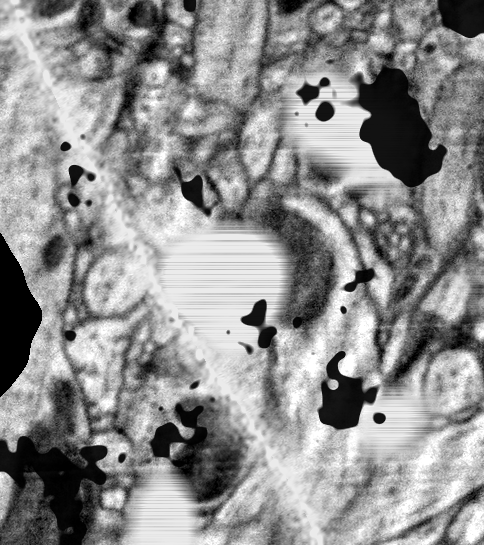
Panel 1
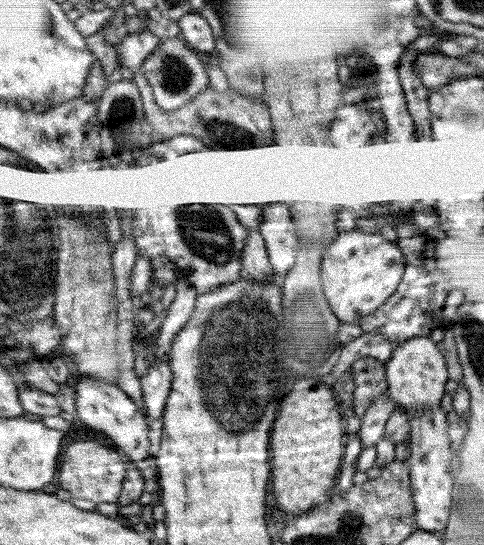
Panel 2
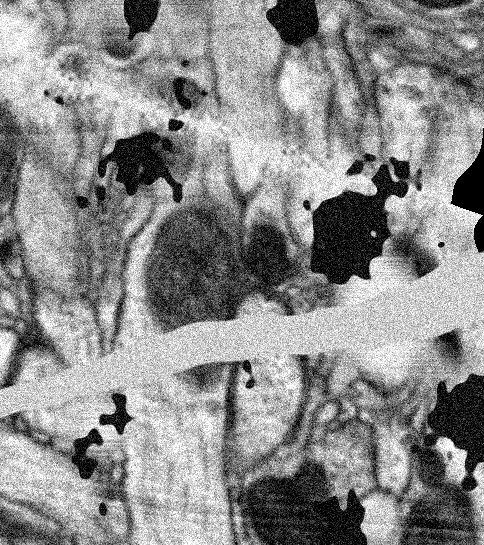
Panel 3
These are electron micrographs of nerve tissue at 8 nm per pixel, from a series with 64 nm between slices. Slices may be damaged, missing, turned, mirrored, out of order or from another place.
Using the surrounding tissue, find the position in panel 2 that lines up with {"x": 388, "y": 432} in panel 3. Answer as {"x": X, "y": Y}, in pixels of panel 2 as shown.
{"x": 426, "y": 470}

